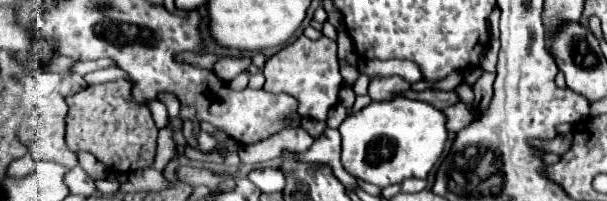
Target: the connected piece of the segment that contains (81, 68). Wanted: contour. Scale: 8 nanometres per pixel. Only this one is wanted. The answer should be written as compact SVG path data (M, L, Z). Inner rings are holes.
M97 60L97 62L77 62L73 66L73 72L75 74L89 74L89 72L95 72L95 70L101 70L101 68L109 68L109 66L115 66L113 60Z

